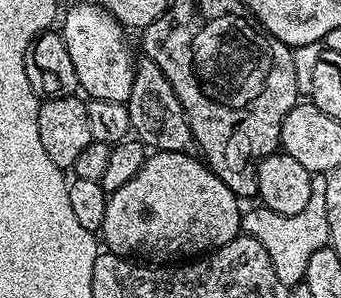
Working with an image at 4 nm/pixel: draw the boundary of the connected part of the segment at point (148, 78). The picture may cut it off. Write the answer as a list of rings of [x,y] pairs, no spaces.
[[[141,55],[136,58],[127,104],[131,115],[131,130],[142,145],[162,153],[189,153],[194,148],[193,132],[179,103],[179,95],[175,95],[175,87],[167,83],[167,75],[163,75],[163,71],[159,71],[159,67],[149,57]]]

